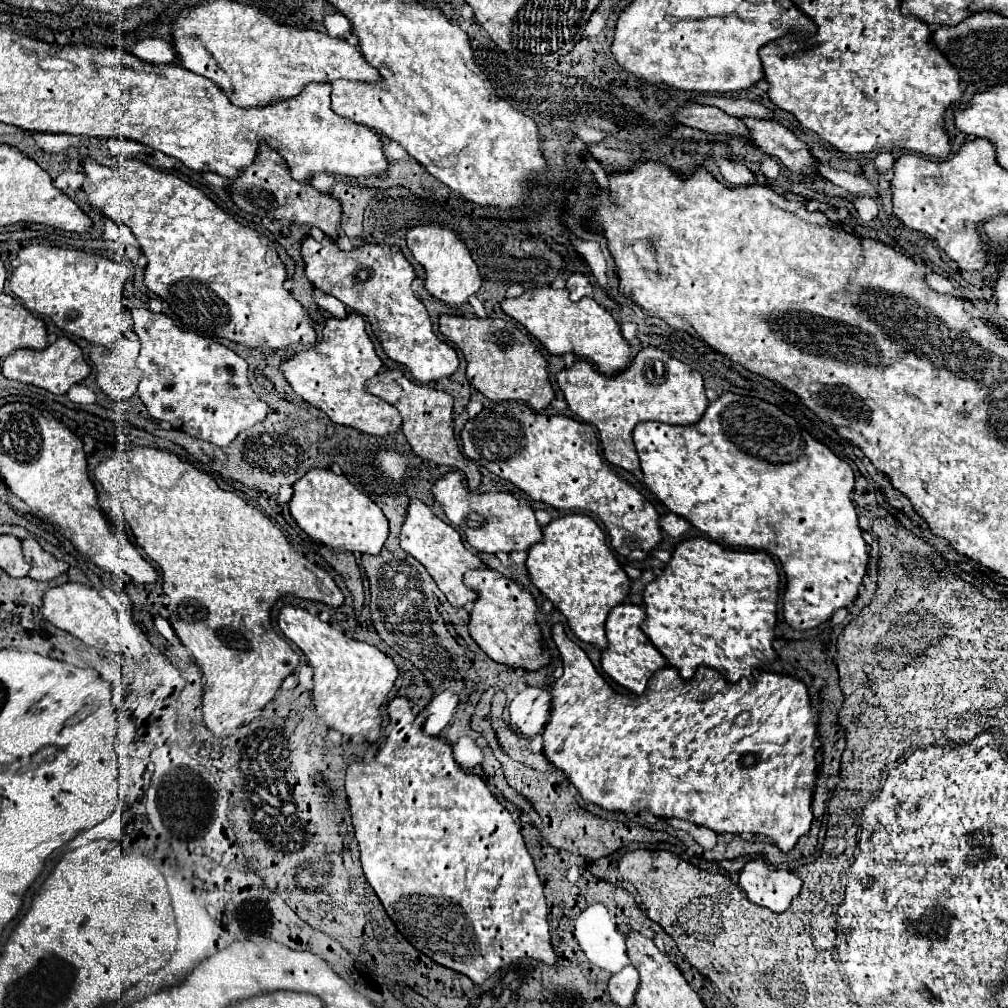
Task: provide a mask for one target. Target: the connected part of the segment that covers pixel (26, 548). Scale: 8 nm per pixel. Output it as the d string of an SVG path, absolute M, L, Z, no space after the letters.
M23 539L23 555L31 565L29 577L35 581L51 581L67 571L67 563L55 559L51 553L43 551L35 539Z

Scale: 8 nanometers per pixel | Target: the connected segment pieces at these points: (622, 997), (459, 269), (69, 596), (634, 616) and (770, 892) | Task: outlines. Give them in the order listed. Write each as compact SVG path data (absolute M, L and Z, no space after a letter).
M627 965L609 979L609 997L619 1007L629 1007L633 1003L639 985L639 973L633 965Z
M421 225L407 231L407 247L411 249L413 257L423 265L425 269L425 289L437 297L439 301L445 301L449 305L461 305L467 303L471 295L475 295L481 287L481 275L471 259L469 249L457 239L457 235L445 227L437 225Z
M65 583L61 587L53 587L43 595L43 617L53 623L55 627L71 633L73 637L81 639L85 645L107 649L111 653L125 653L131 649L135 637L139 637L139 627L125 621L121 623L117 619L117 611L113 611L107 601L97 593L97 589L85 587L81 583Z
M621 603L615 609L611 609L609 617L607 617L607 639L609 639L609 647L603 649L601 655L601 667L603 671L617 681L619 685L623 685L625 689L641 695L645 691L647 679L661 667L667 665L665 657L657 651L657 647L649 641L649 637L641 631L641 623L645 621L645 611L639 605L633 603Z
M751 859L739 875L739 887L747 893L751 903L783 913L797 897L801 879L783 869L769 869L763 859Z

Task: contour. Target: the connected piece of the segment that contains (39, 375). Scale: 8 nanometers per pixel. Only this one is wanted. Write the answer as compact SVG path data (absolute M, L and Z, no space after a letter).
M59 337L55 343L47 345L45 349L19 349L9 353L3 359L3 375L7 379L15 379L21 383L31 383L41 389L47 389L55 395L63 395L69 391L71 385L81 383L87 375L91 373L91 367L87 365L83 351L69 339L69 337Z

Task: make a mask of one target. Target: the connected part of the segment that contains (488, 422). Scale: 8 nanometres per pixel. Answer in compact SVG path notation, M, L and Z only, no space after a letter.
M517 401L495 403L493 407L485 407L475 419L469 419L465 423L461 441L463 441L463 453L471 461L489 469L497 477L511 481L531 499L547 503L555 509L581 509L595 513L607 527L613 549L619 555L627 557L629 561L647 559L647 555L661 543L659 513L631 483L619 479L613 473L611 465L599 453L599 439L589 423L581 423L565 415L537 413L525 403L517 403Z

